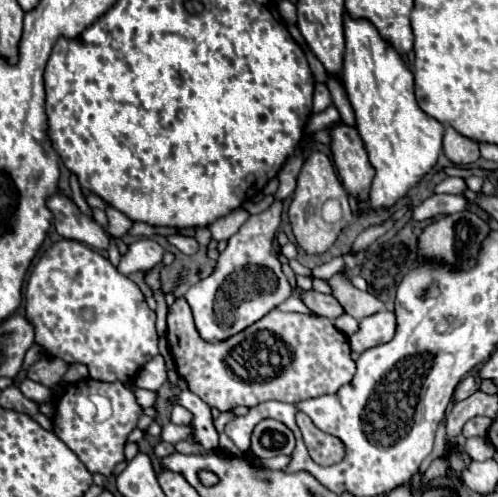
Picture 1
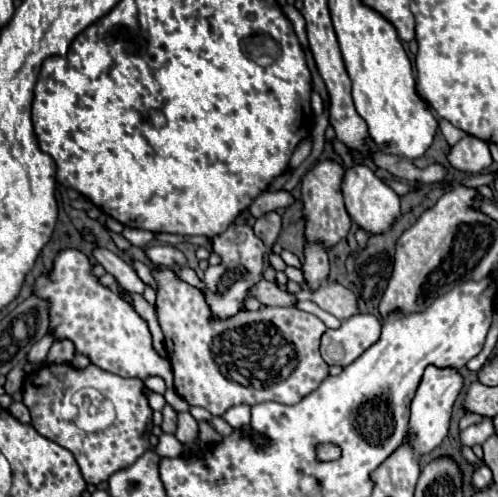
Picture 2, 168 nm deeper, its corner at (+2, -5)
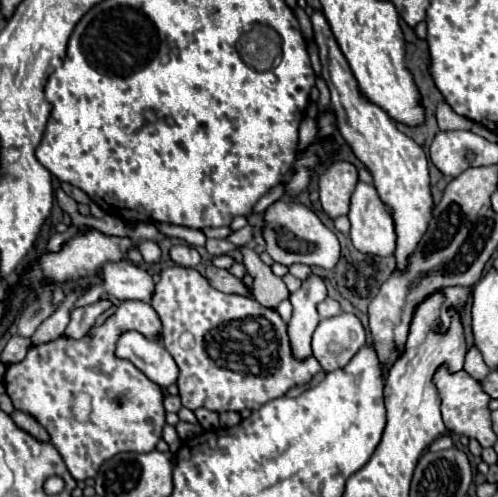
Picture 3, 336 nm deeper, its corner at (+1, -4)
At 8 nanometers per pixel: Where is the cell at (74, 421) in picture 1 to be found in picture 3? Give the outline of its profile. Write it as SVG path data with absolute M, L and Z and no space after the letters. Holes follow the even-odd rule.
M122 301L118 311L110 315L104 325L94 329L94 337L80 341L56 339L38 347L30 347L24 361L6 369L6 391L16 409L30 413L48 431L50 441L60 451L70 475L76 481L94 479L102 463L118 453L154 451L164 427L162 389L152 383L132 363L114 359L114 343L122 331L140 331L148 339L160 331L156 311L142 301ZM74 391L86 391L92 397L92 415L96 421L78 423L70 415L70 401Z

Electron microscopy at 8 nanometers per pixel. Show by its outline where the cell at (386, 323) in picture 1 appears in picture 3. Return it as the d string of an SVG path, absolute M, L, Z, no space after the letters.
M340 313L330 319L322 319L312 337L314 357L324 371L334 371L358 353L366 343L366 329L354 313Z

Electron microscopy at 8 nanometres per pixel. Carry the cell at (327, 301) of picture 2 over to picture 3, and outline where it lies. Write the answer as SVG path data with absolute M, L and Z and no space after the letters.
M326 297L320 305L318 305L318 313L322 319L328 319L328 317L334 317L334 315L340 315L342 309L340 309L340 303L332 297Z

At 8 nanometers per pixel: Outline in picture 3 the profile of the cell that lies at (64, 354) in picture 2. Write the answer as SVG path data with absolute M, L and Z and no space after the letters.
M96 301L92 305L86 305L86 307L80 307L80 309L74 309L72 315L70 315L70 323L66 325L66 331L62 333L66 339L82 339L90 327L94 325L96 317L100 313L104 313L106 309L110 307L110 301Z

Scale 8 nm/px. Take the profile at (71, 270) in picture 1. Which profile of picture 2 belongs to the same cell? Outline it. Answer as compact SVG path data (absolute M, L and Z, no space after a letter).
M79 250L59 252L53 270L37 278L35 294L49 300L51 304L49 316L55 338L71 338L77 352L87 354L89 360L99 368L123 378L145 380L149 376L159 376L171 384L171 364L155 352L147 322L119 294L99 284L99 280L91 274L87 256Z

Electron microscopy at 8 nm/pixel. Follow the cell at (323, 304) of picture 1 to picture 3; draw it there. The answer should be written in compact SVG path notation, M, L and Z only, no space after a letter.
M209 265L206 269L206 279L210 281L212 287L216 287L222 293L236 293L236 295L252 295L252 287L244 285L242 279L230 275L226 269L218 269L214 265Z

